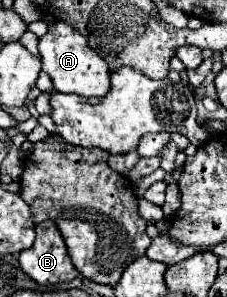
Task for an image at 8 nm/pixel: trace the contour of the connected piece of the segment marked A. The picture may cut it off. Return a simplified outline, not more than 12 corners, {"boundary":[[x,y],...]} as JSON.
{"boundary":[[68,23],[40,39],[60,93],[104,97],[108,63]]}

